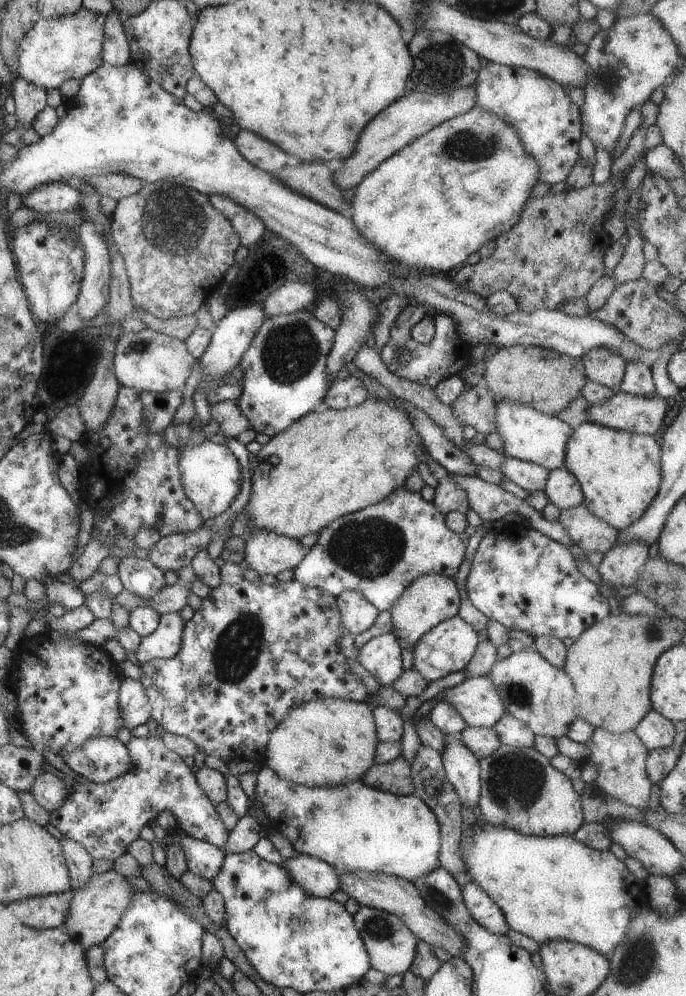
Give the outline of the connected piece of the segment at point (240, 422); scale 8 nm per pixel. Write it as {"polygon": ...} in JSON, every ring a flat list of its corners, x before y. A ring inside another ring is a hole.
{"polygon":[[224,400,210,404,212,419,218,421,221,432,227,437,237,437,248,429,250,422,242,415,237,400]]}

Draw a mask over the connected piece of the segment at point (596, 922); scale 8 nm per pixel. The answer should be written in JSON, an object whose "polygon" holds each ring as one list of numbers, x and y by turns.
{"polygon":[[484,821,474,825,472,836,461,836,459,848,465,868,467,869,467,873,470,875,472,882,477,886,480,886,480,888,492,898,492,901,500,908,500,910,502,910,508,927,523,934,525,938,534,939,538,945,545,944,549,941,570,940,571,942,585,945,586,947,592,948,598,953,607,956,614,950,614,948,616,948,616,946,618,946,618,944,620,944,620,942,623,942,633,916,638,912,641,912,643,907,650,906,646,883,643,880,636,879,625,866,625,862,618,860,611,851,600,851,589,848,587,845,577,842,570,836,526,835,525,833,517,832,509,827,494,825]]}

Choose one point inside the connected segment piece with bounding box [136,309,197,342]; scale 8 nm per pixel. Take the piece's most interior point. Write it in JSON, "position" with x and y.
{"position":[179,327]}

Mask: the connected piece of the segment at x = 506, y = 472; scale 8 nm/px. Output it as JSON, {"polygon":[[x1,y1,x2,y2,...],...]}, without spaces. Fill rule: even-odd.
{"polygon":[[507,457,501,465,503,477,528,492,544,491,550,471,541,465]]}

